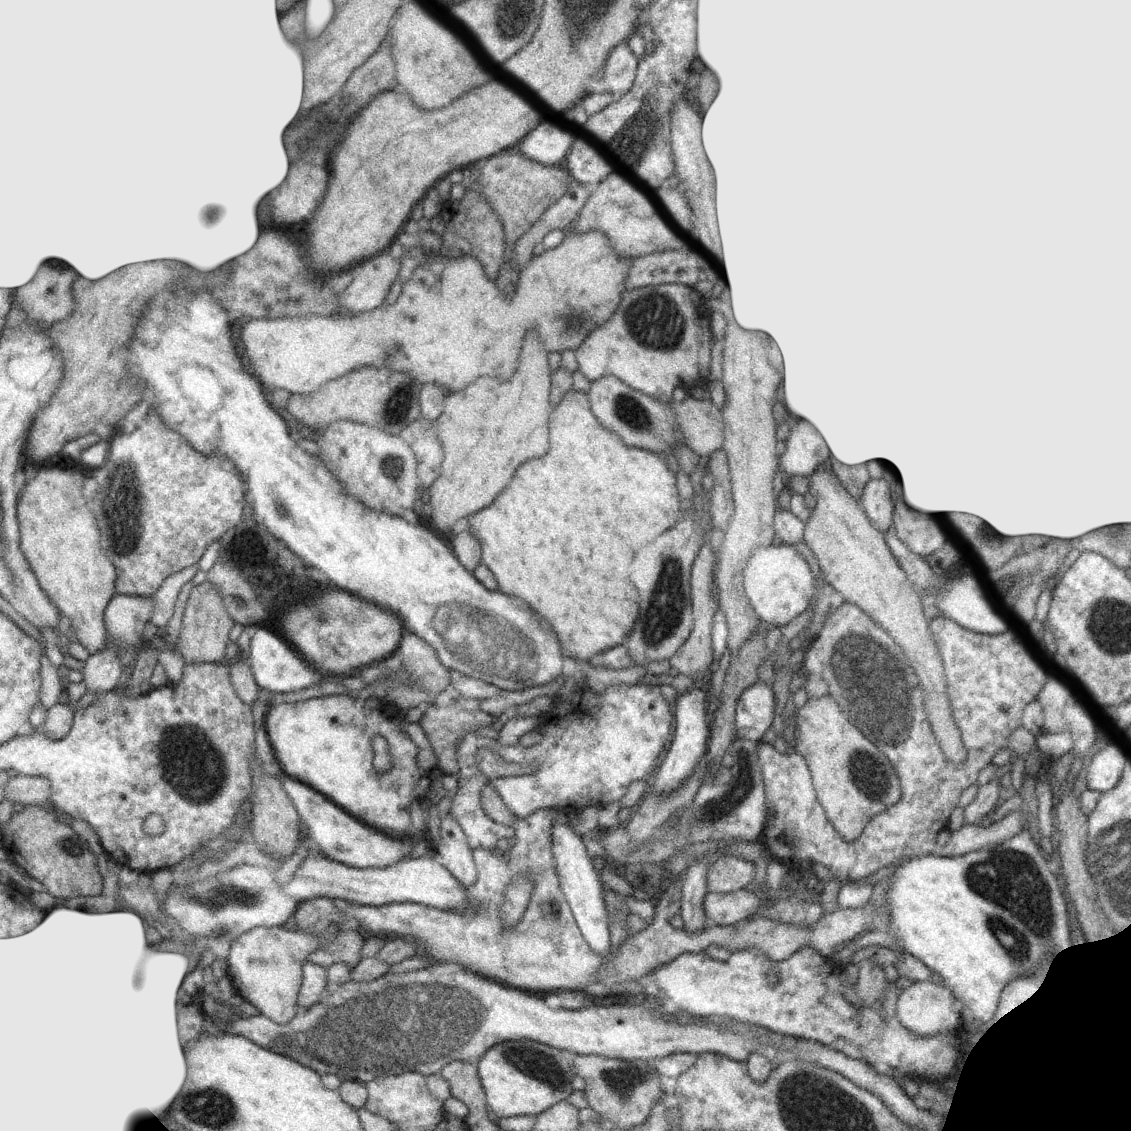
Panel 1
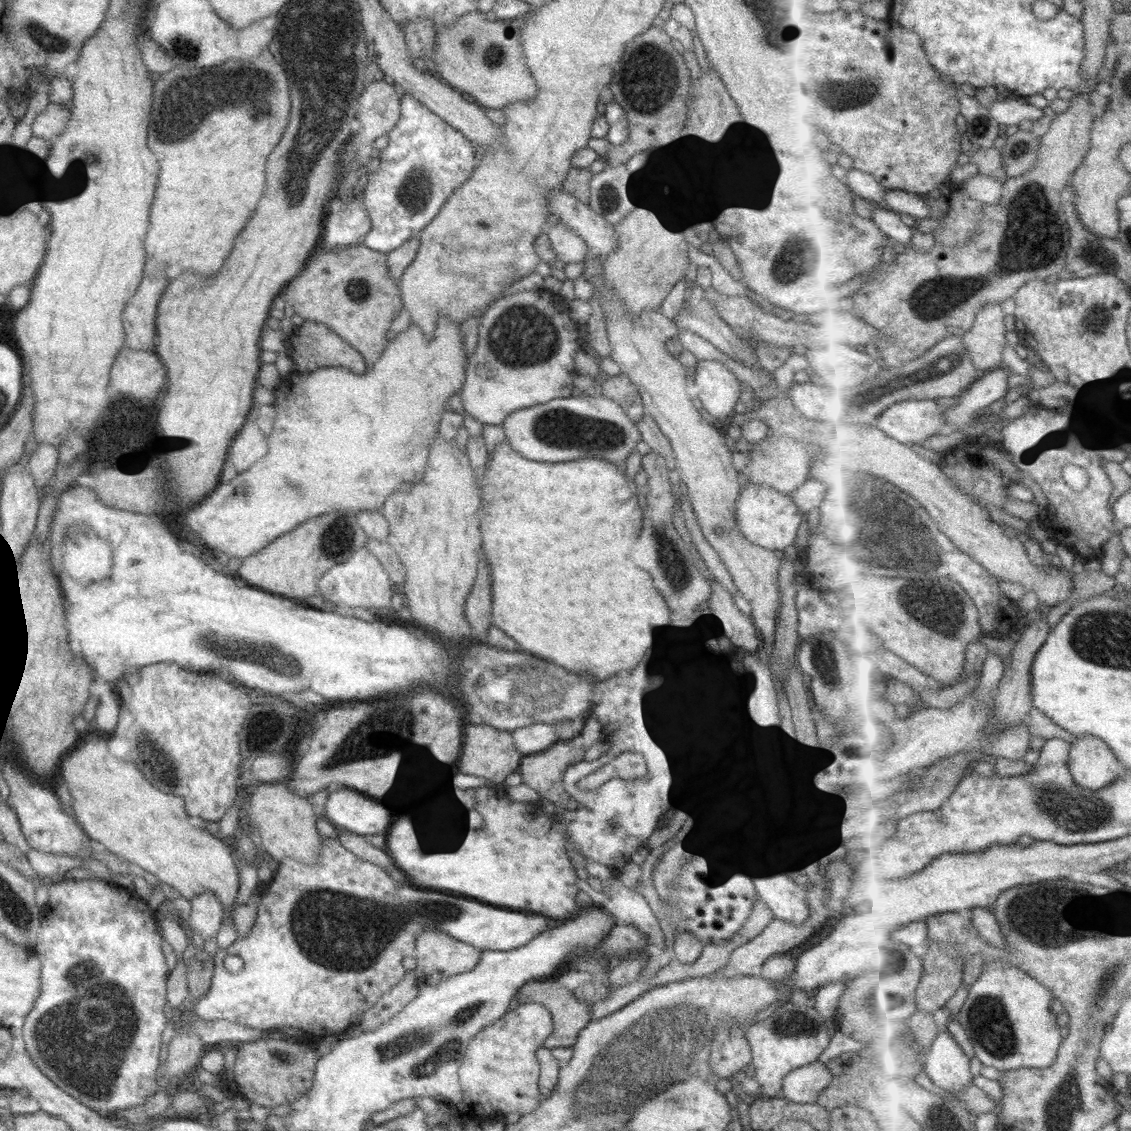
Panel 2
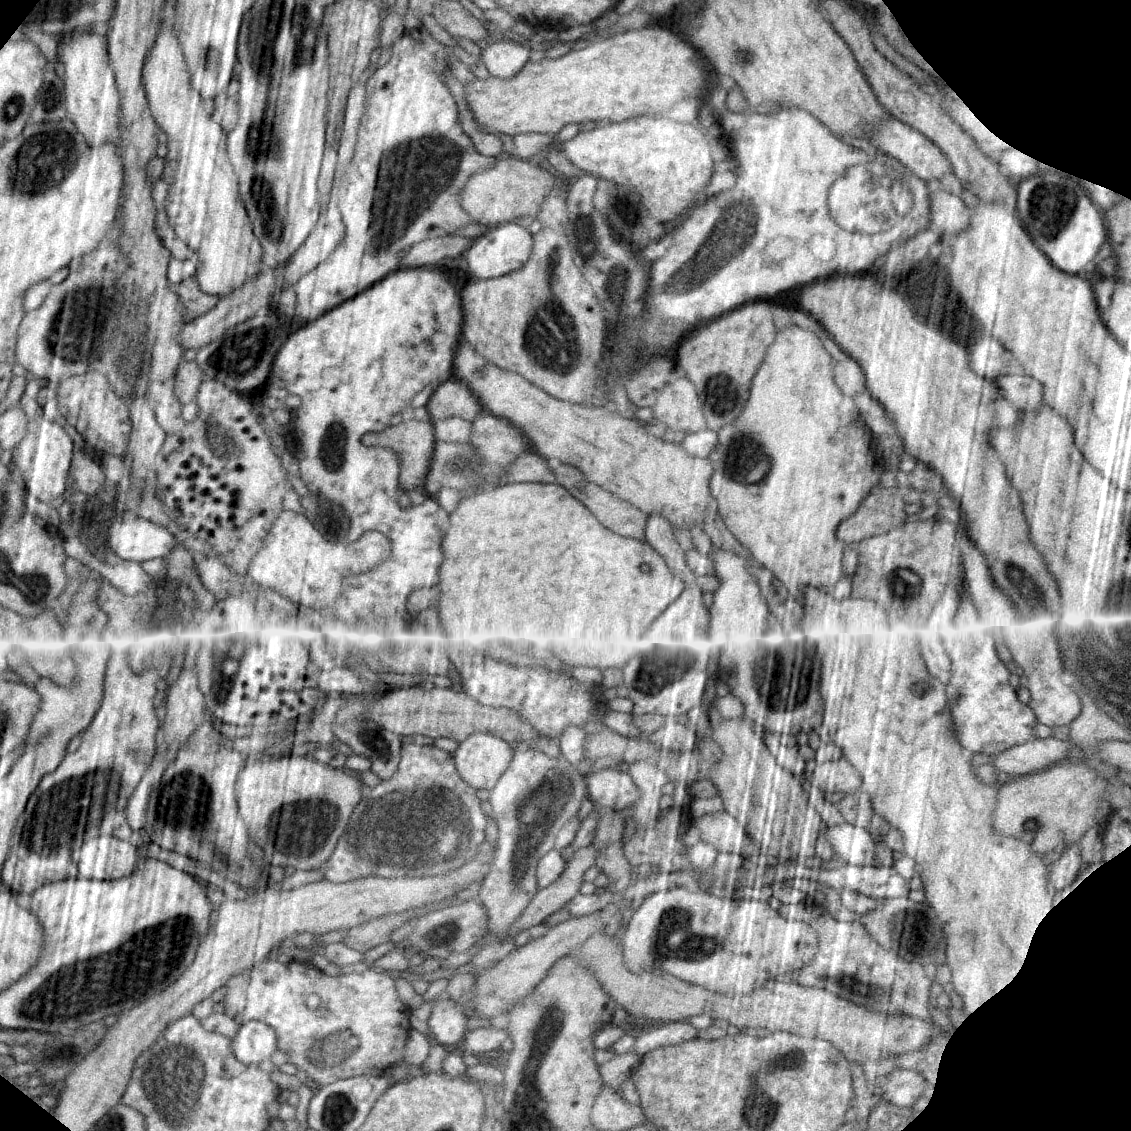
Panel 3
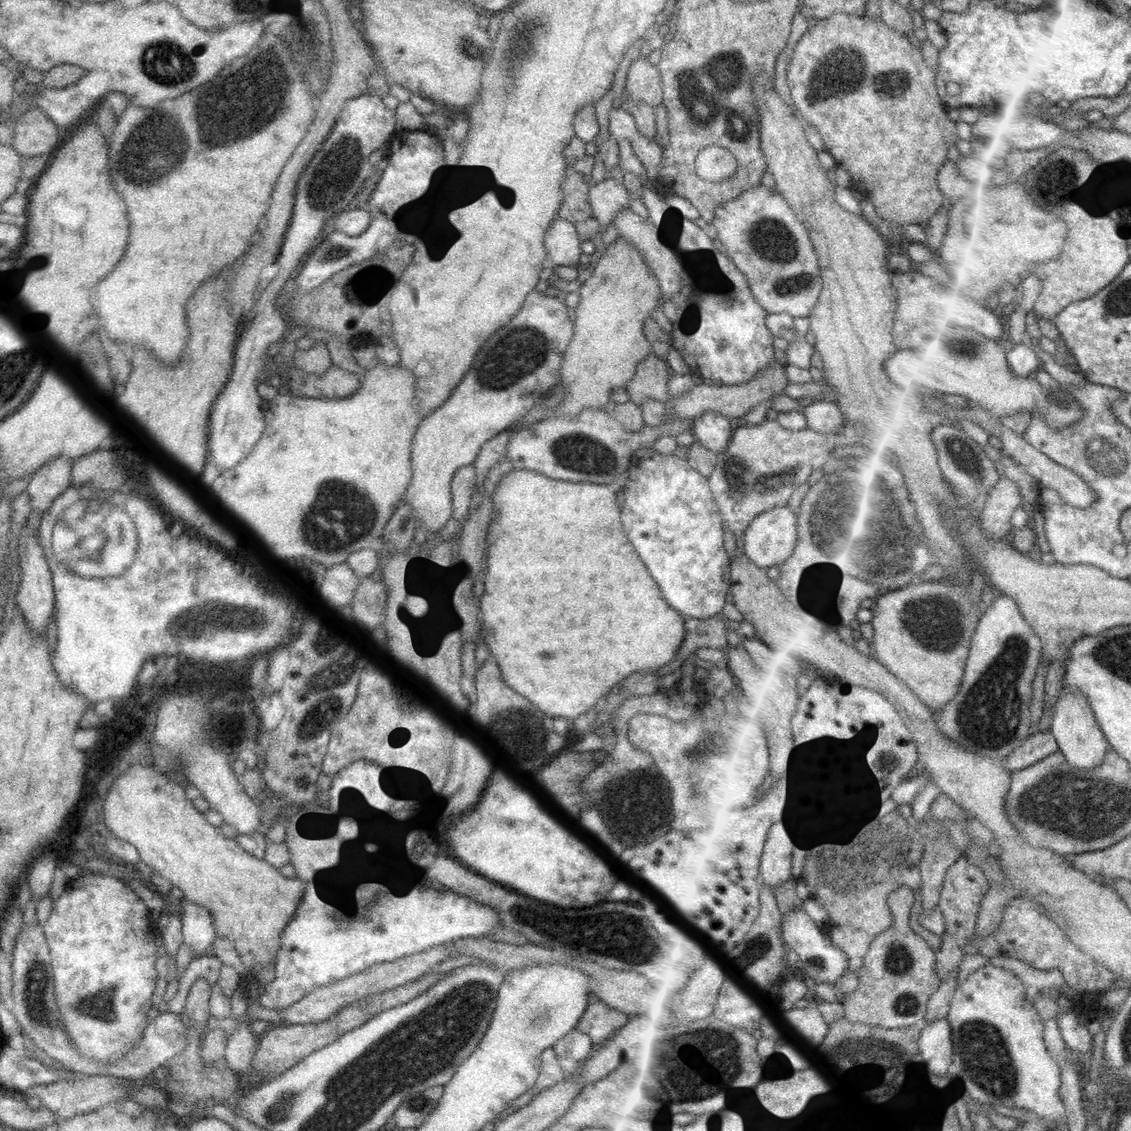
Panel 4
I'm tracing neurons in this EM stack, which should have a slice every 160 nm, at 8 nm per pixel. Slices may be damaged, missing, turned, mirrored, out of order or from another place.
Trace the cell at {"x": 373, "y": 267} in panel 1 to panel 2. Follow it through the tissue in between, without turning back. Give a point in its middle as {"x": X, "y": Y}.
{"x": 250, "y": 444}

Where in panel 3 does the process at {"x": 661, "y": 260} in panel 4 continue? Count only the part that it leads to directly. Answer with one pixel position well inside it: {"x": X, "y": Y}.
{"x": 721, "y": 830}

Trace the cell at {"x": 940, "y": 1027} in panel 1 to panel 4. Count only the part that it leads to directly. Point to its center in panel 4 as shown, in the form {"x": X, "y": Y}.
{"x": 1080, "y": 740}

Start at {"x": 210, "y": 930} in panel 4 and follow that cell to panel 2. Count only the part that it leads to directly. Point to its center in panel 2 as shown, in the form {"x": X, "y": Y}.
{"x": 207, "y": 911}

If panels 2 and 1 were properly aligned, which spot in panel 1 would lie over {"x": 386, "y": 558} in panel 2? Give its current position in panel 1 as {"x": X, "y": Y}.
{"x": 424, "y": 456}

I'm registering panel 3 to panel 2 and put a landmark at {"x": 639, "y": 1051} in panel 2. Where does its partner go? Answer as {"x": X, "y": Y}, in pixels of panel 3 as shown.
{"x": 137, "y": 330}

